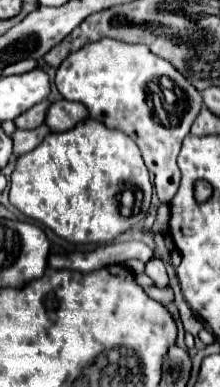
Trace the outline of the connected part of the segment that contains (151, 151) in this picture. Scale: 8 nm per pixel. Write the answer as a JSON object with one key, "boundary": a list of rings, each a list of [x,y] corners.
{"boundary":[[[115,39],[93,41],[67,55],[57,69],[55,87],[67,101],[83,103],[91,119],[97,119],[109,129],[123,131],[137,143],[153,177],[159,201],[169,203],[181,181],[177,167],[181,141],[189,133],[195,115],[199,115],[201,93],[171,63],[151,55],[147,47]]]}

